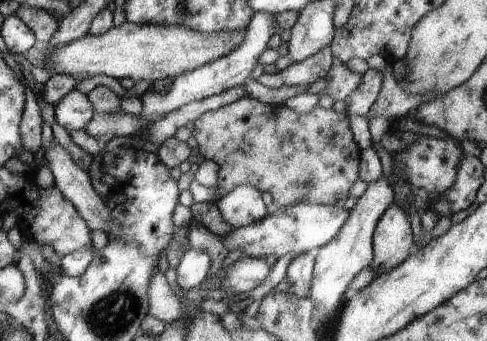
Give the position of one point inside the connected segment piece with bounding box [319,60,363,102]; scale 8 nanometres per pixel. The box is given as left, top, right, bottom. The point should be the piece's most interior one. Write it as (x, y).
(340, 82)

